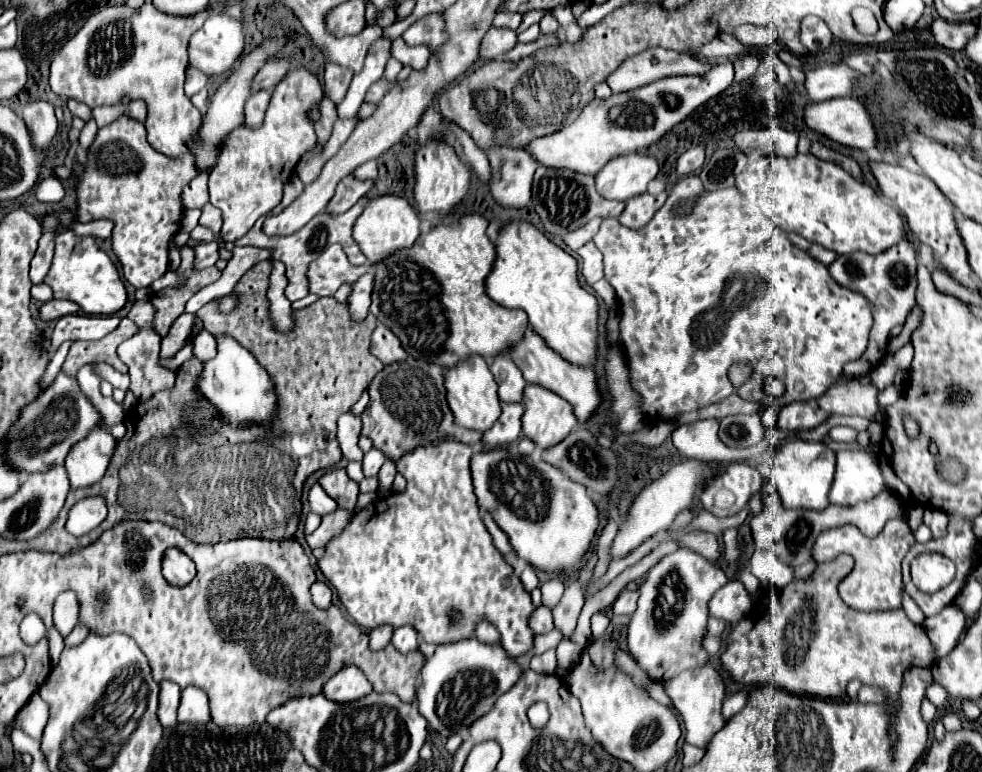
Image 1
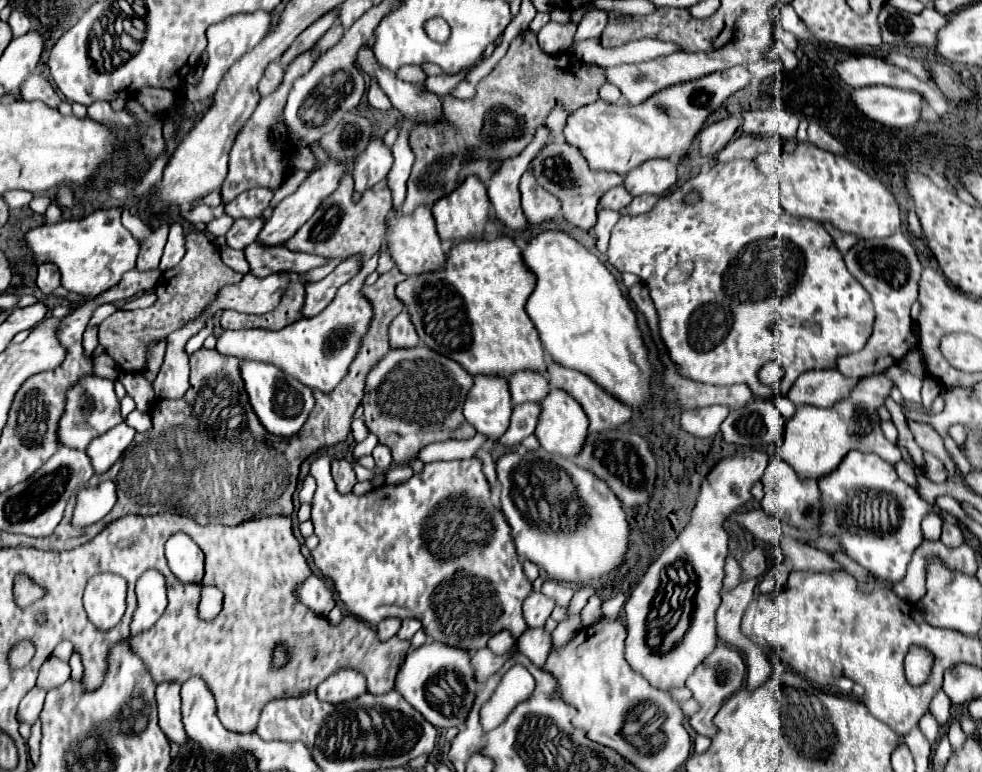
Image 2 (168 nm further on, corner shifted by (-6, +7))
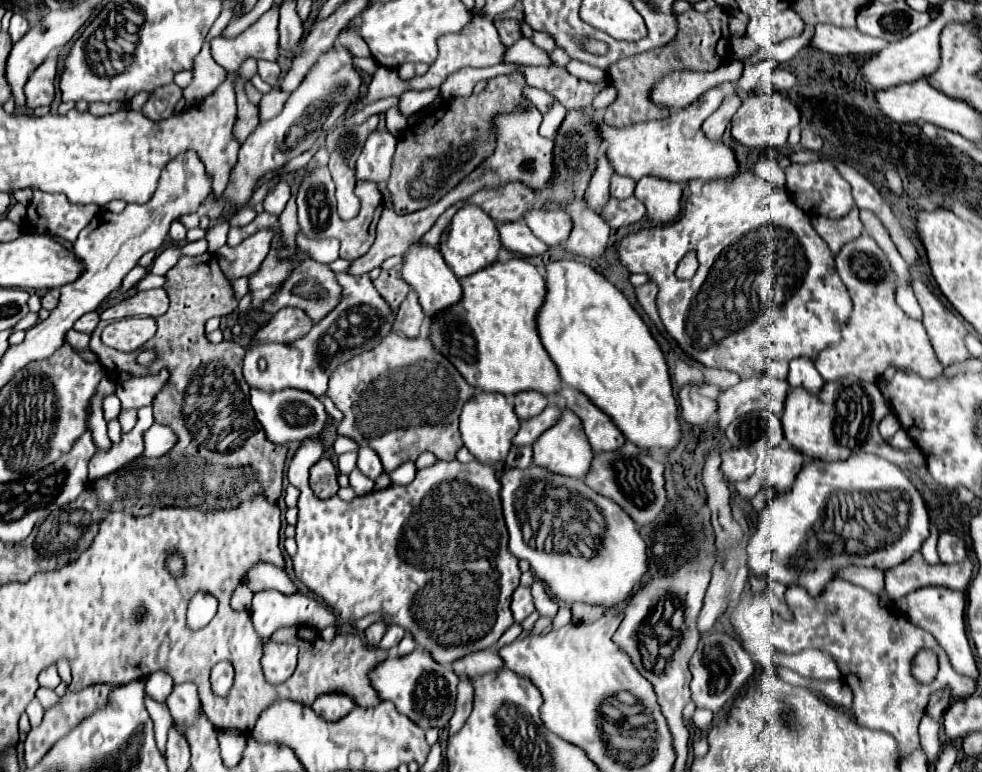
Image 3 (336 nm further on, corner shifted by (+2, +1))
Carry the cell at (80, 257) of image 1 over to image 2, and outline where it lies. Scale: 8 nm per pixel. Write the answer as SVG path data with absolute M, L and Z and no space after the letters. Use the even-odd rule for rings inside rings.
M125 206L109 208L109 210L97 210L83 220L61 220L53 226L37 226L37 228L29 230L25 234L25 246L31 246L33 256L35 256L35 266L47 264L47 262L55 264L61 272L61 284L69 292L85 292L85 296L89 296L89 298L115 286L127 270L135 268L135 260L137 260L139 250L141 250L141 242L129 230L125 230L125 226L121 224L121 210L123 208Z

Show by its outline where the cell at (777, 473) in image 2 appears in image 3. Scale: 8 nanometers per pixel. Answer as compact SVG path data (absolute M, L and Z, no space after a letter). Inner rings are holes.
M785 442L781 446L769 450L767 460L765 460L763 484L773 486L771 496L785 494L785 490L789 490L789 486L793 486L803 462L805 462L805 458Z

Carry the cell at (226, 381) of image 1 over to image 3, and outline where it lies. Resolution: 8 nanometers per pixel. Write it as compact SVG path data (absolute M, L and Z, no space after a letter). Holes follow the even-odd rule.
M251 388L251 406L253 406L255 416L261 422L267 438L275 444L315 438L321 432L325 418L327 418L325 408L319 398L315 398L309 392L293 390L293 388L285 388L285 390L277 390L277 392L265 392L265 390Z

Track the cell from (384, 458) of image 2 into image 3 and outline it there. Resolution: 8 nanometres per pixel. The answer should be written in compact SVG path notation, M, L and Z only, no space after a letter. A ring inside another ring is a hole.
M359 448L357 468L365 476L369 476L371 480L377 480L383 474L383 466L381 466L381 460L377 458L377 452L375 450L369 450L369 448Z

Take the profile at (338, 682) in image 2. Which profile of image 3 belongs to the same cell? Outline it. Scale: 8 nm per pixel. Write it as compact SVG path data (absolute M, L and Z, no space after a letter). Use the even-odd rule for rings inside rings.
M331 692L331 694L321 694L317 696L317 700L313 702L313 710L329 720L329 722L335 722L339 718L343 718L345 714L349 714L353 710L355 702L347 696L347 694L337 694L337 692Z

